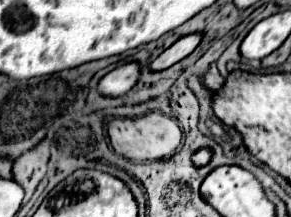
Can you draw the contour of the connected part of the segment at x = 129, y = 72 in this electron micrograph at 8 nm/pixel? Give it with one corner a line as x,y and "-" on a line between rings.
127,62
111,70
103,80
99,82
99,92
105,96
121,96
127,94
139,80
141,64
139,62

